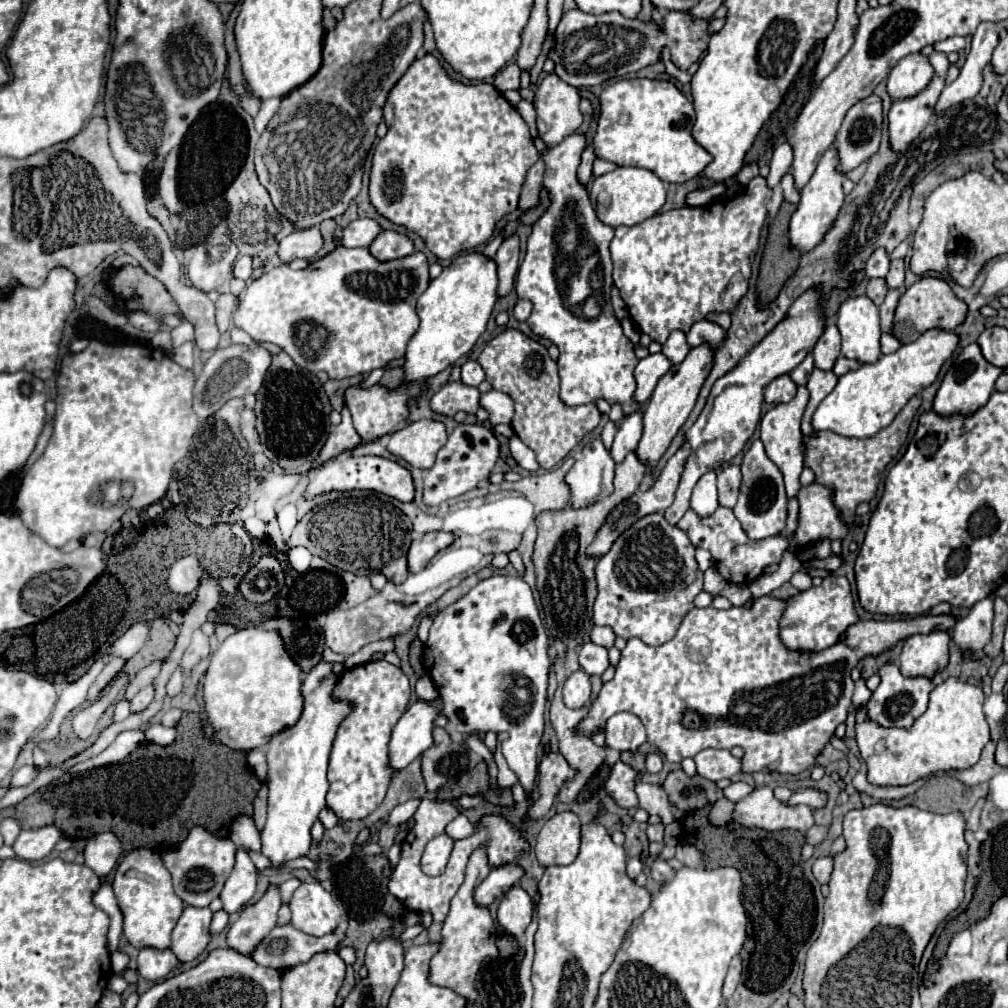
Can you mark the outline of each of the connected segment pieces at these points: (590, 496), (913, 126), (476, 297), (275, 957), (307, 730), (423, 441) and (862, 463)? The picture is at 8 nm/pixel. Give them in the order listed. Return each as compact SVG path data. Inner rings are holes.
M594 440L582 450L582 458L570 468L564 482L570 492L568 506L578 510L586 508L606 496L610 496L614 478L614 460L602 446L602 440Z
M934 52L930 56L930 62L934 64L934 70L938 76L934 76L934 84L926 88L926 92L920 92L918 96L902 102L894 102L888 112L888 134L890 134L890 150L902 152L910 146L912 140L920 136L920 132L926 128L934 114L936 100L944 88L946 70L950 66L946 54Z
M470 252L466 256L458 256L450 266L446 266L442 274L434 278L428 290L418 298L420 328L412 336L406 350L404 380L430 378L468 354L476 340L484 334L496 302L498 268L494 258L488 258L482 252Z
M342 920L340 926L330 936L308 936L300 930L296 930L292 924L276 926L254 950L252 960L256 960L262 966L270 966L276 970L292 968L294 964L302 964L310 960L316 952L322 950L336 950L344 938L344 932L348 928L348 920Z
M322 660L318 662L304 678L302 682L302 696L304 696L304 712L296 726L286 728L278 732L266 746L266 758L268 758L268 820L262 830L262 854L268 856L274 864L282 864L286 860L306 856L310 850L310 828L318 818L318 812L326 806L324 798L328 792L328 780L326 780L326 768L328 768L328 756L332 750L332 742L336 736L336 730L340 722L354 710L354 704L336 698L334 688L338 684L340 674L334 672L334 664Z
M416 420L390 434L388 450L416 468L430 468L442 444L446 444L446 428L442 422Z
M914 396L900 414L892 420L890 426L882 428L876 436L870 438L848 438L834 432L814 432L812 436L804 436L804 466L816 474L816 482L826 486L832 492L832 502L840 512L842 522L852 528L856 518L856 506L862 502L870 502L876 496L878 482L888 462L900 452L902 444L908 438L910 424L920 408L920 396Z

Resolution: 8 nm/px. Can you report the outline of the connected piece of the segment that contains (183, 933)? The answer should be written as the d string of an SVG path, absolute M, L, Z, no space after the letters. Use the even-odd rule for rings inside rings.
M194 906L184 908L180 920L172 930L172 946L170 946L170 950L182 964L196 960L206 950L210 942L210 920L212 920L210 908L194 908Z

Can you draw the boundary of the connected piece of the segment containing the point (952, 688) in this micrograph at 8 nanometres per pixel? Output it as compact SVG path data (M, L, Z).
M948 678L930 692L928 710L910 730L884 728L868 718L866 706L856 706L856 742L862 760L868 766L870 784L908 786L936 772L972 768L978 762L984 744L990 740L982 704L984 694L980 686L960 682L958 678Z

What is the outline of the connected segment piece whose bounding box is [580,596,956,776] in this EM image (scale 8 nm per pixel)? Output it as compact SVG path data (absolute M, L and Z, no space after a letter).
M760 596L760 598L754 598L754 602L750 606L740 606L740 608L732 606L728 610L716 610L712 606L708 606L708 608L694 608L682 620L682 626L678 628L678 634L670 642L666 642L662 646L652 648L652 646L644 644L638 638L628 640L626 648L622 650L622 658L620 658L620 662L616 666L614 678L602 686L598 698L592 702L592 706L588 710L586 720L582 720L582 724L580 724L580 732L586 732L586 736L592 736L594 730L606 726L606 720L612 714L616 714L616 712L632 712L646 726L648 742L654 748L658 748L666 756L666 760L670 760L670 762L682 762L682 758L696 756L704 748L728 748L730 750L734 746L742 746L744 748L744 758L742 758L742 772L744 774L754 774L754 772L768 772L770 774L772 772L772 774L792 774L792 776L796 776L796 774L800 774L800 772L804 772L804 770L808 770L808 768L812 768L816 764L816 758L822 754L824 746L830 742L836 726L846 722L846 714L848 714L848 710L852 706L852 694L854 694L854 682L850 678L850 670L864 656L880 654L880 652L892 648L898 640L908 638L912 634L930 634L934 630L950 630L956 624L956 616L952 616L952 614L940 614L940 616L926 614L926 616L916 616L916 618L906 618L906 620L880 620L880 622L876 622L876 620L860 620L860 622L848 626L846 632L842 634L842 638L834 646L830 646L826 650L820 650L820 652L808 652L808 662L804 662L806 660L806 652L790 650L782 642L782 638L780 638L780 620L782 620L784 610L786 610L786 600L780 600L780 598L774 598L774 596Z

